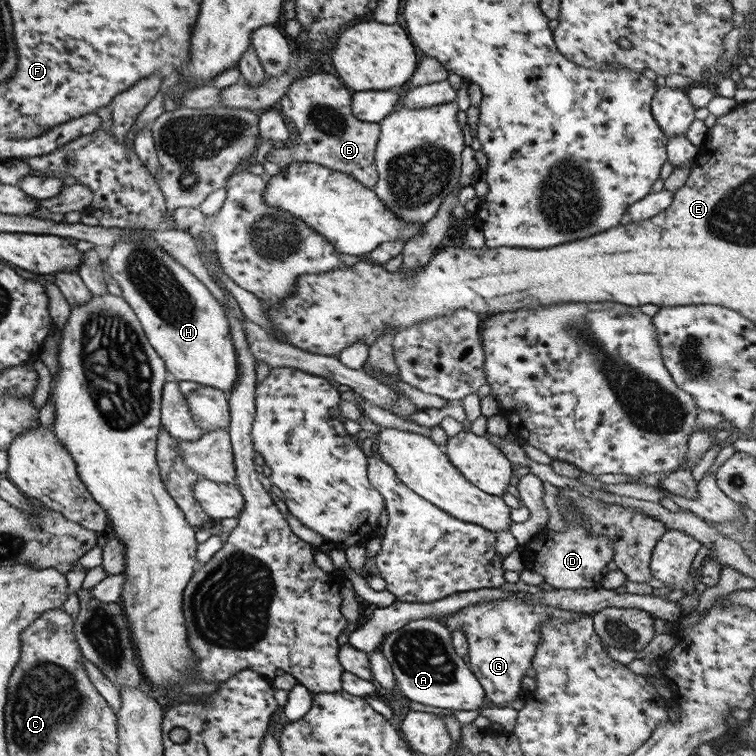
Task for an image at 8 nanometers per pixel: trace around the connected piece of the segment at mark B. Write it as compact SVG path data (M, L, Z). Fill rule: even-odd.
M313 74L295 79L286 88L285 94L281 96L278 103L281 116L287 117L286 120L293 122L298 132L298 139L291 148L282 147L282 144L281 146L275 145L267 153L266 160L274 162L281 169L289 168L292 163L298 161L320 164L325 169L348 174L359 184L371 189L378 177L374 165L374 150L378 139L379 125L378 123L367 123L352 115L350 109L351 95L351 90L347 89L339 78L335 78L331 74Z

